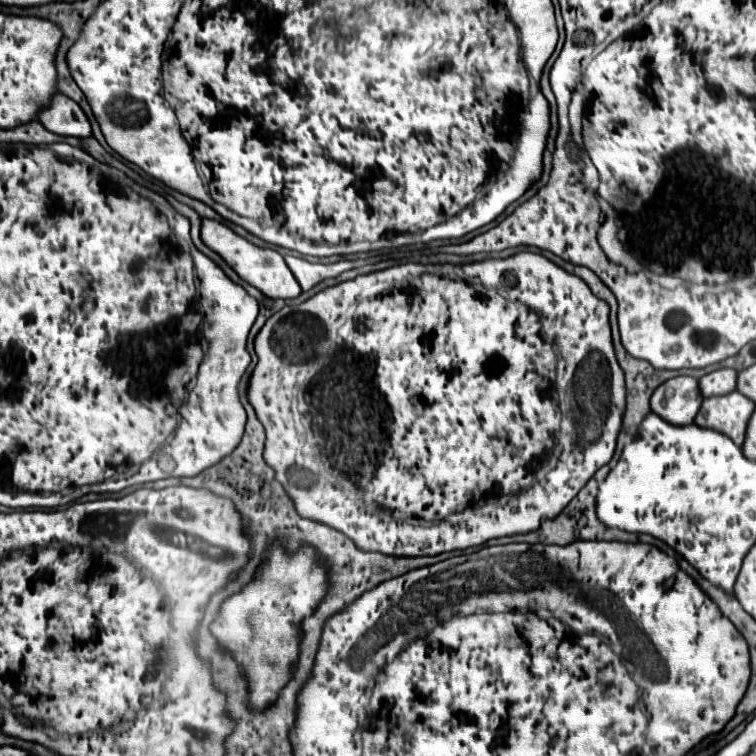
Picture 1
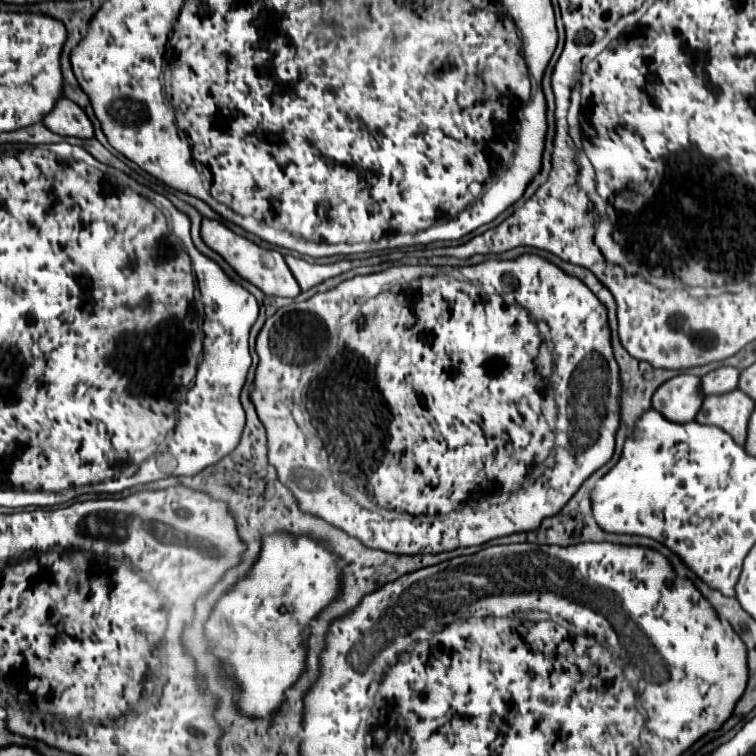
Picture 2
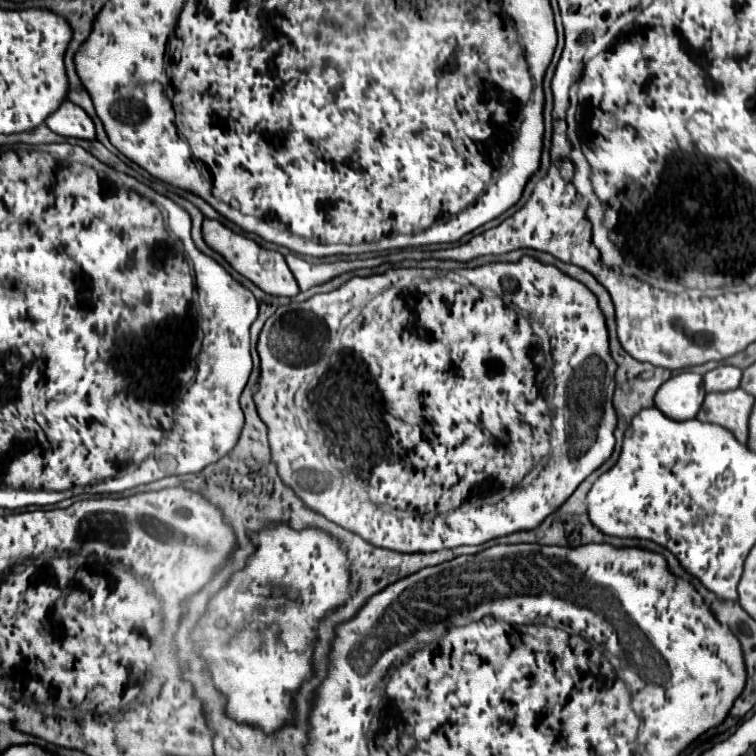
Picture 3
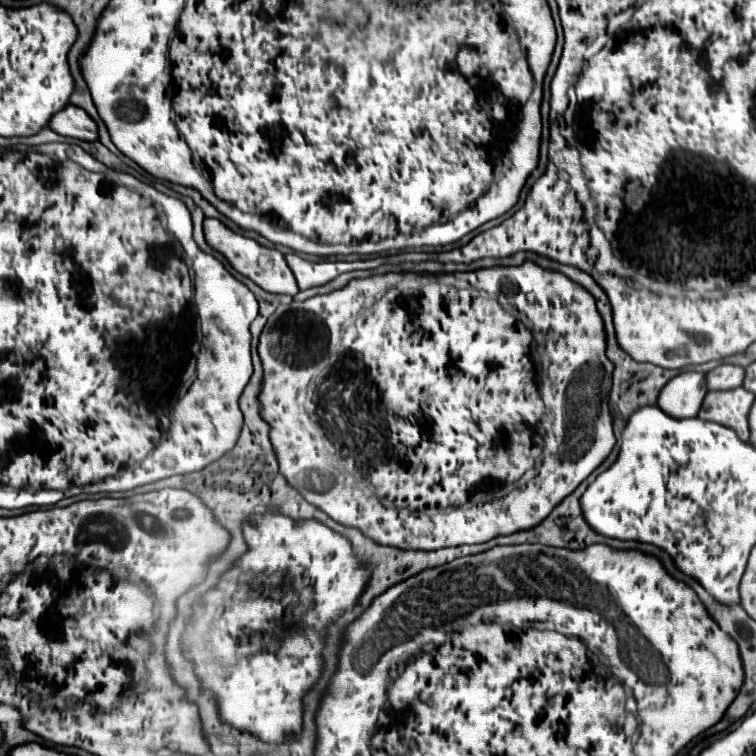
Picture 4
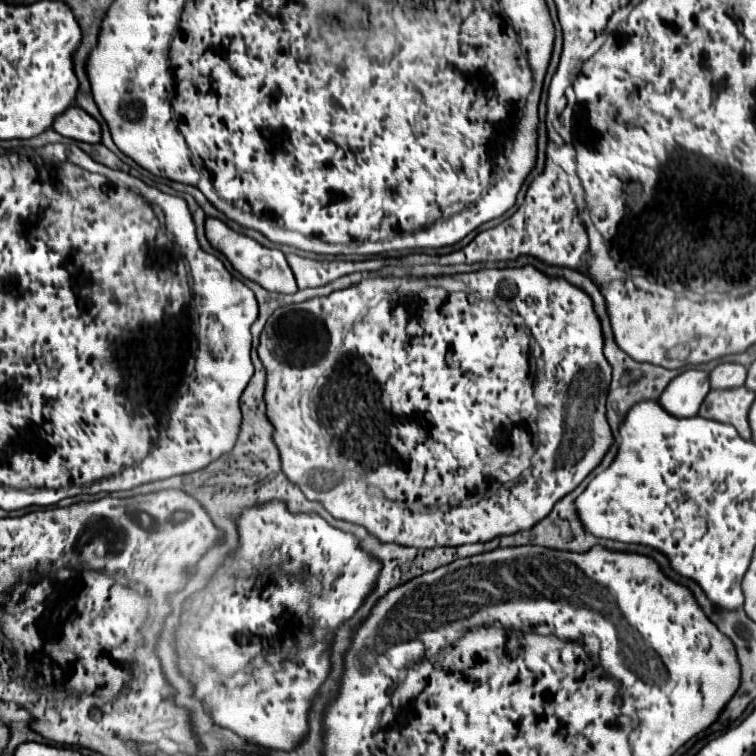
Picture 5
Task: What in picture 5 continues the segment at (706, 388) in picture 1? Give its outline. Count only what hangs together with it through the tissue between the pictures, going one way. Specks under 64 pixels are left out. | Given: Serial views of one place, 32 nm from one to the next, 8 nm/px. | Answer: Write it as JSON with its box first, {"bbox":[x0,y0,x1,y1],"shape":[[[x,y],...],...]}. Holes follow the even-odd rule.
{"bbox":[710,364,746,390],"shape":[[[718,364],[710,372],[710,388],[712,390],[726,390],[726,388],[738,388],[744,386],[746,380],[746,368],[740,364]]]}

